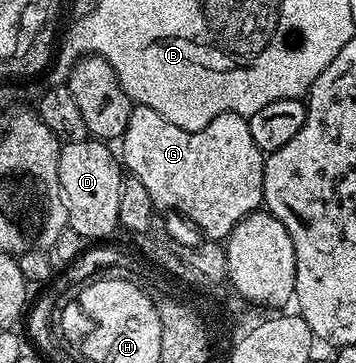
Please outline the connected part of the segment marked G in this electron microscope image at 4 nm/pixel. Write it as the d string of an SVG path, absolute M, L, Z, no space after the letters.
M142 104L136 105L131 110L131 118L127 118L127 130L125 135L119 141L119 156L123 161L124 167L127 169L128 175L139 178L139 182L143 182L143 187L147 189L147 194L151 194L151 202L158 208L165 208L170 213L177 213L189 220L201 232L202 237L206 240L224 241L226 236L231 234L231 230L235 230L237 223L247 214L258 211L263 204L263 170L265 169L266 153L259 150L259 146L255 146L255 138L251 138L251 126L246 117L235 114L234 112L224 112L215 118L211 118L211 122L207 122L207 126L203 126L203 130L198 132L188 132L179 126L175 126L175 122L167 122L167 118L163 118L163 114L155 114L155 110L151 110Z

